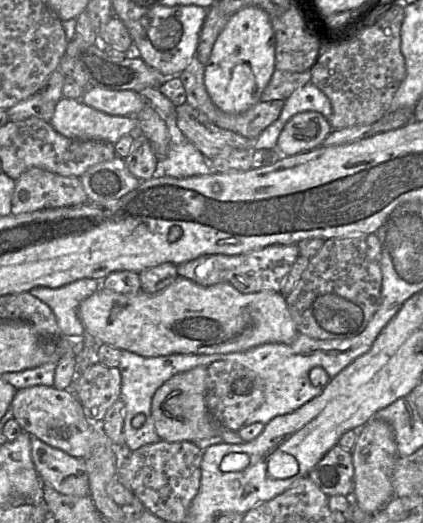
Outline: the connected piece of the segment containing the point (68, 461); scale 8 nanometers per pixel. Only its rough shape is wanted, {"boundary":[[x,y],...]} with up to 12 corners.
{"boundary":[[31,437],[42,484],[90,495],[85,461]]}

